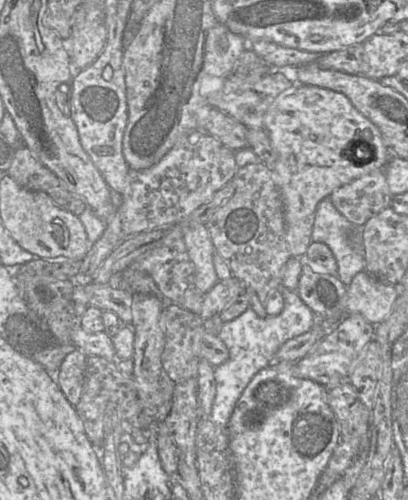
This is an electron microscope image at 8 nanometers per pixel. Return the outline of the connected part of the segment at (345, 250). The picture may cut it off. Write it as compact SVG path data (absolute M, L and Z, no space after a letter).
M329 197L320 201L315 212L311 241L329 247L337 262L336 276L345 286L357 273L365 270L362 250L356 249L349 239L352 230L354 225L338 212Z

